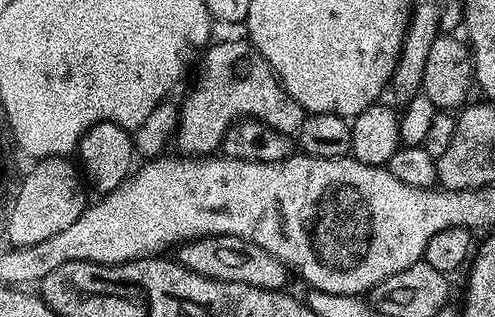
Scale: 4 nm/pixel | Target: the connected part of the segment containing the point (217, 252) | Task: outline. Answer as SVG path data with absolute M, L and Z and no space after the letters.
M204 235L202 239L188 239L178 248L178 262L193 273L204 275L206 279L217 279L221 283L244 283L257 289L282 291L288 285L289 269L273 253L261 249L245 237L232 235Z

